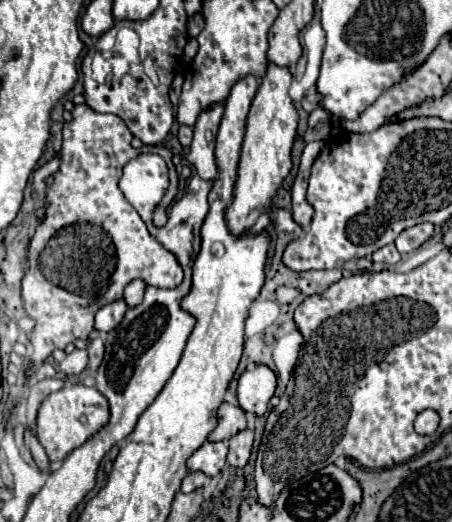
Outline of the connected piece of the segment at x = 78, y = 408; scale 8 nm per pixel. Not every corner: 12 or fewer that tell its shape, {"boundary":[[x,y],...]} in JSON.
{"boundary":[[93,386],[53,392],[35,434],[51,462],[63,460],[109,422]]}

